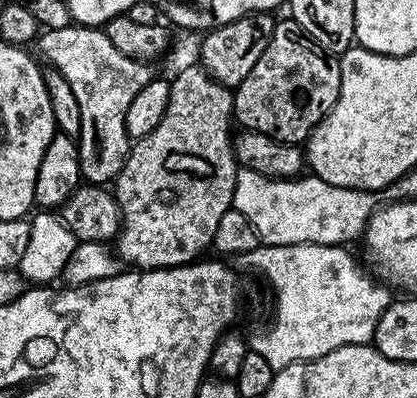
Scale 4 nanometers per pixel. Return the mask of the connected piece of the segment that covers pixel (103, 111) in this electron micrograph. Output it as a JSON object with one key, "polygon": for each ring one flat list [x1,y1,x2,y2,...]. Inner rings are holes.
{"polygon":[[72,25,65,29,44,30,37,40,37,48,50,66,68,76,81,109,81,129,77,136,79,174,88,184,110,184,120,173,131,152,132,139,125,129,125,113,133,97,153,77,150,63,125,57,109,41,106,30,97,27]]}

